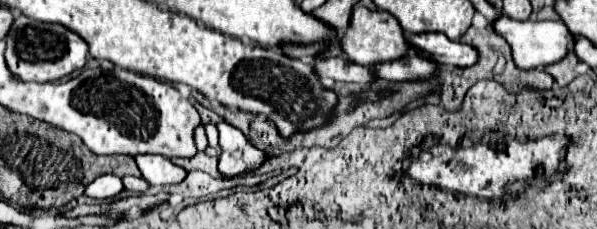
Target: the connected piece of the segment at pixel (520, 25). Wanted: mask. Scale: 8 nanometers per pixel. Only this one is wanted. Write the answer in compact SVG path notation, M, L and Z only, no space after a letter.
M501 16L495 24L493 24L495 32L501 34L507 44L513 50L513 60L517 64L517 68L521 70L533 70L533 68L545 68L549 64L555 64L559 60L563 60L569 52L569 46L573 46L575 36L565 28L563 22L555 20L555 22L539 22L539 20L513 20L509 16Z

